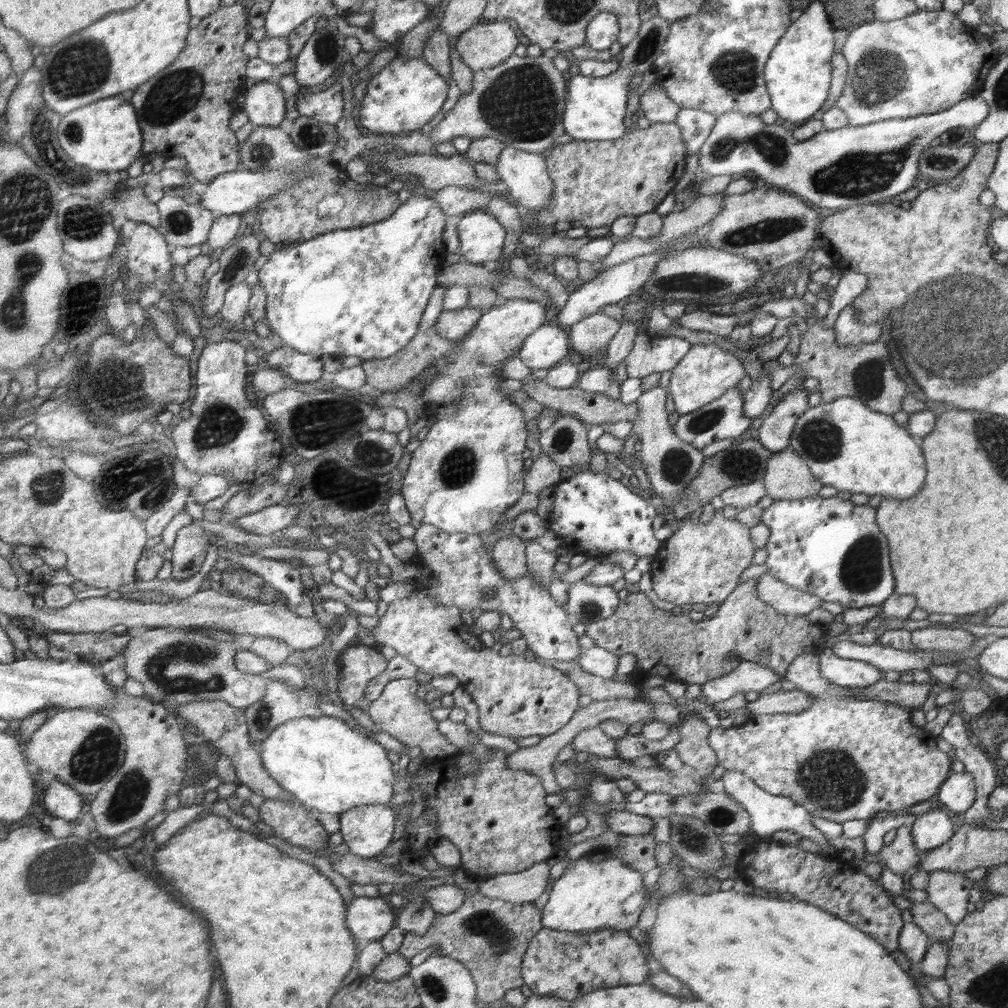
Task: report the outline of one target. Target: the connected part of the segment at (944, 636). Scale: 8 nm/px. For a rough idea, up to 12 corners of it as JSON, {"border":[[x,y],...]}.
{"border":[[961,628],[911,631],[922,650],[964,652],[976,637]]}

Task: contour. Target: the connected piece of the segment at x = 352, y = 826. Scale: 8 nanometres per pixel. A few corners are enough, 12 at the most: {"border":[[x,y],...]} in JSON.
{"border":[[392,808],[343,811],[340,832],[350,852],[374,859],[396,832]]}

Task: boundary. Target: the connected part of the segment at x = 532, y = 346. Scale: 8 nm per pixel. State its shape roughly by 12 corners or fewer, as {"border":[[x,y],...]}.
{"border":[[536,329],[519,350],[530,369],[573,356],[568,329]]}

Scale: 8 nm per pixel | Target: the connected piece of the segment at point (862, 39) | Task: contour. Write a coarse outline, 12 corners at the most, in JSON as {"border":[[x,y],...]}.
{"border":[[945,10],[847,34],[848,125],[942,112],[1001,56]]}

